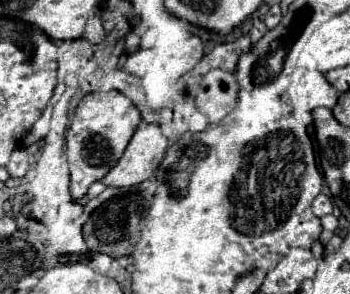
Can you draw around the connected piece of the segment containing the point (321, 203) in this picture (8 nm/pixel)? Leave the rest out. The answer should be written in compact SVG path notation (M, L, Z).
M320 194L320 196L312 202L312 212L314 212L318 218L322 218L324 214L330 214L330 212L332 212L330 200L328 200L324 194Z

